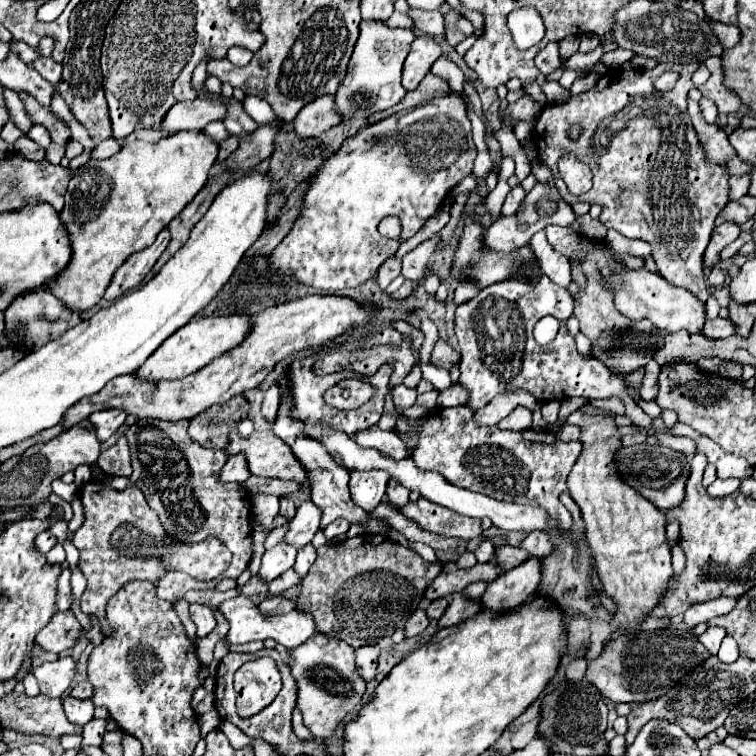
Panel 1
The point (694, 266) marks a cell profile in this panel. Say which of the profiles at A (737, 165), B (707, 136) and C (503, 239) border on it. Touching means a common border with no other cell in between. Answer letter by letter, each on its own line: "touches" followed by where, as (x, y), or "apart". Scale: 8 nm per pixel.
A: touches (727, 170)
B: touches (698, 139)
C: touches (561, 196)

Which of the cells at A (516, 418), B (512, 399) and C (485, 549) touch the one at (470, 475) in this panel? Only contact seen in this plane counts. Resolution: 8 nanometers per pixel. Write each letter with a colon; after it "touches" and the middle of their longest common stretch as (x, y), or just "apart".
A: touches (512, 430)
B: touches (480, 425)
C: apart

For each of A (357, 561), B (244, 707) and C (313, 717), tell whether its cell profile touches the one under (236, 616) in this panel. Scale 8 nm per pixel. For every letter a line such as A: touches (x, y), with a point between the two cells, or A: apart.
A: touches (311, 617)
B: apart
C: touches (305, 640)

